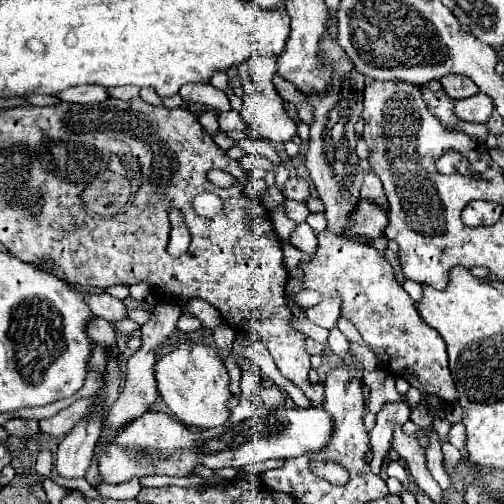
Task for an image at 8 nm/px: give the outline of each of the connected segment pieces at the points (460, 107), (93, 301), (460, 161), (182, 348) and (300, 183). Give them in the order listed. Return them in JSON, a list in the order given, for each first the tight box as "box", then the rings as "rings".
[{"box":[456,92,494,122],"rings":[[[482,92],[472,98],[456,100],[456,114],[466,122],[488,122],[488,118],[494,112],[494,104],[490,96],[484,96]]]},{"box":[88,292,128,322],"rings":[[[102,292],[100,296],[92,294],[88,298],[90,302],[90,310],[92,312],[100,312],[100,318],[106,318],[110,322],[118,322],[118,320],[126,320],[128,318],[128,312],[126,312],[126,306],[118,300],[118,298],[112,298],[110,294]]]},{"box":[436,152,480,178],"rings":[[[446,152],[444,156],[440,156],[440,160],[436,160],[436,170],[440,174],[454,174],[458,172],[471,178],[480,178],[479,174],[469,169],[468,161],[462,158],[458,152]]]},{"box":[154,342,232,430],"rings":[[[182,342],[172,354],[158,358],[154,372],[158,394],[182,424],[210,430],[228,422],[228,400],[232,396],[228,390],[228,372],[214,348],[200,342]]]},{"box":[284,178,310,202],"rings":[[[290,178],[284,188],[284,198],[296,200],[296,202],[306,202],[310,198],[310,186],[304,178]]]}]

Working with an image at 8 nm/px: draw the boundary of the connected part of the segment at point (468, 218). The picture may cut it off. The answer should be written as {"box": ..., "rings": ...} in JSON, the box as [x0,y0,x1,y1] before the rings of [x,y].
{"box":[462,200,498,226],"rings":[[[474,200],[462,210],[462,222],[466,226],[486,226],[498,220],[498,204],[496,202],[480,202]]]}

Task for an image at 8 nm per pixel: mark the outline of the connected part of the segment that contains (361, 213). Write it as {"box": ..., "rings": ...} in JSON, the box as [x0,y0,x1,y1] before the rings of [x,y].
{"box":[346,200,388,240],"rings":[[[360,200],[356,212],[352,214],[352,222],[348,224],[346,232],[374,240],[374,238],[384,234],[386,226],[388,226],[388,214],[384,212],[384,208],[370,204],[366,200]]]}

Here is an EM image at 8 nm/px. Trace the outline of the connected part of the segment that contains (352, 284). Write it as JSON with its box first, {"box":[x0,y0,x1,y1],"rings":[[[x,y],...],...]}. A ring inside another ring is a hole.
{"box":[302,230,456,404],"rings":[[[324,230],[318,234],[318,250],[310,262],[302,262],[306,278],[304,278],[304,288],[318,290],[324,298],[326,296],[340,296],[342,298],[342,312],[356,324],[358,332],[362,334],[364,344],[376,354],[378,364],[390,372],[392,376],[402,376],[408,382],[416,378],[420,382],[420,388],[426,396],[436,396],[444,404],[454,404],[456,398],[456,386],[448,368],[448,354],[446,354],[446,344],[442,336],[424,324],[424,320],[418,316],[412,298],[406,294],[406,290],[398,284],[394,276],[392,264],[370,244],[362,244],[356,240],[346,240],[330,234]]]}

